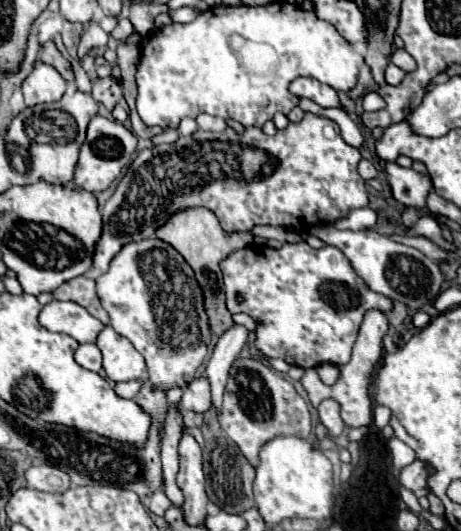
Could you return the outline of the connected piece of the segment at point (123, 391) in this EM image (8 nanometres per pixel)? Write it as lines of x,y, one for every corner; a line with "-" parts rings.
132,380
128,382
117,383
114,390
119,396
123,398
134,399
136,398
136,394
138,393
138,390
140,390
141,386
141,381

